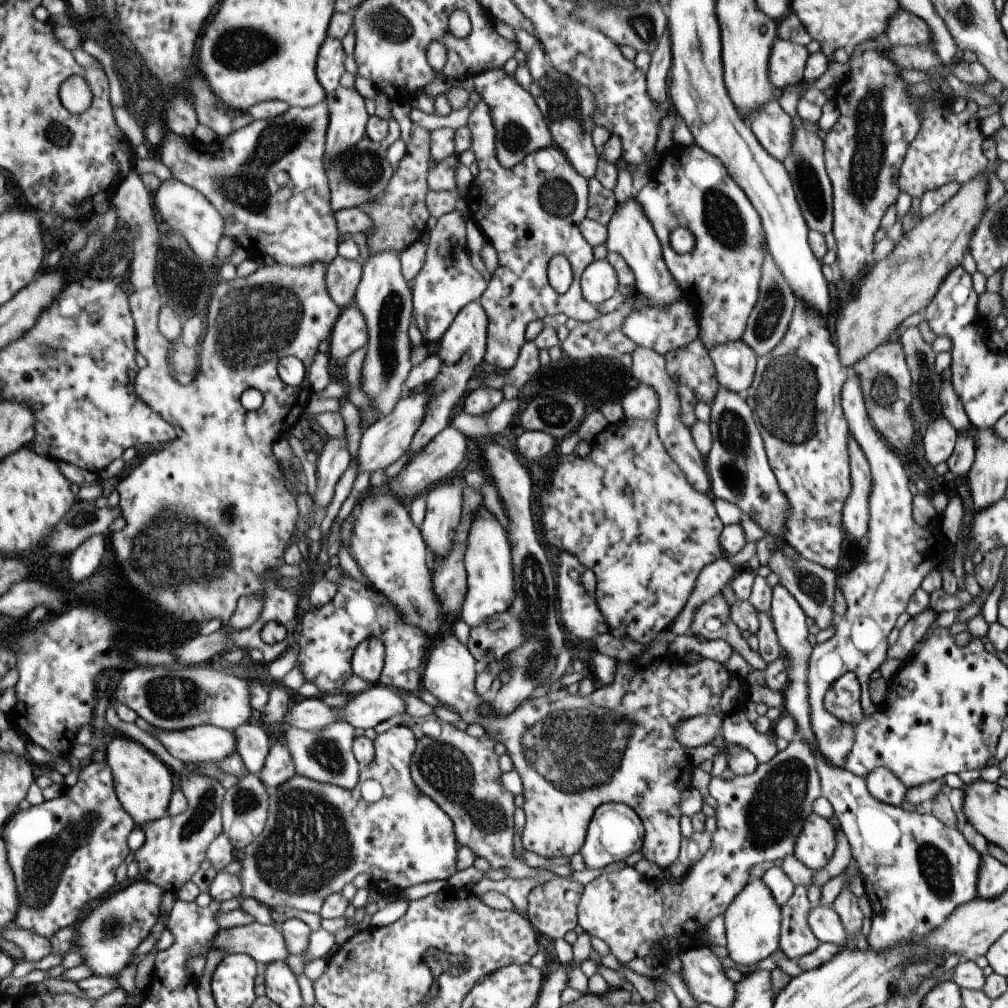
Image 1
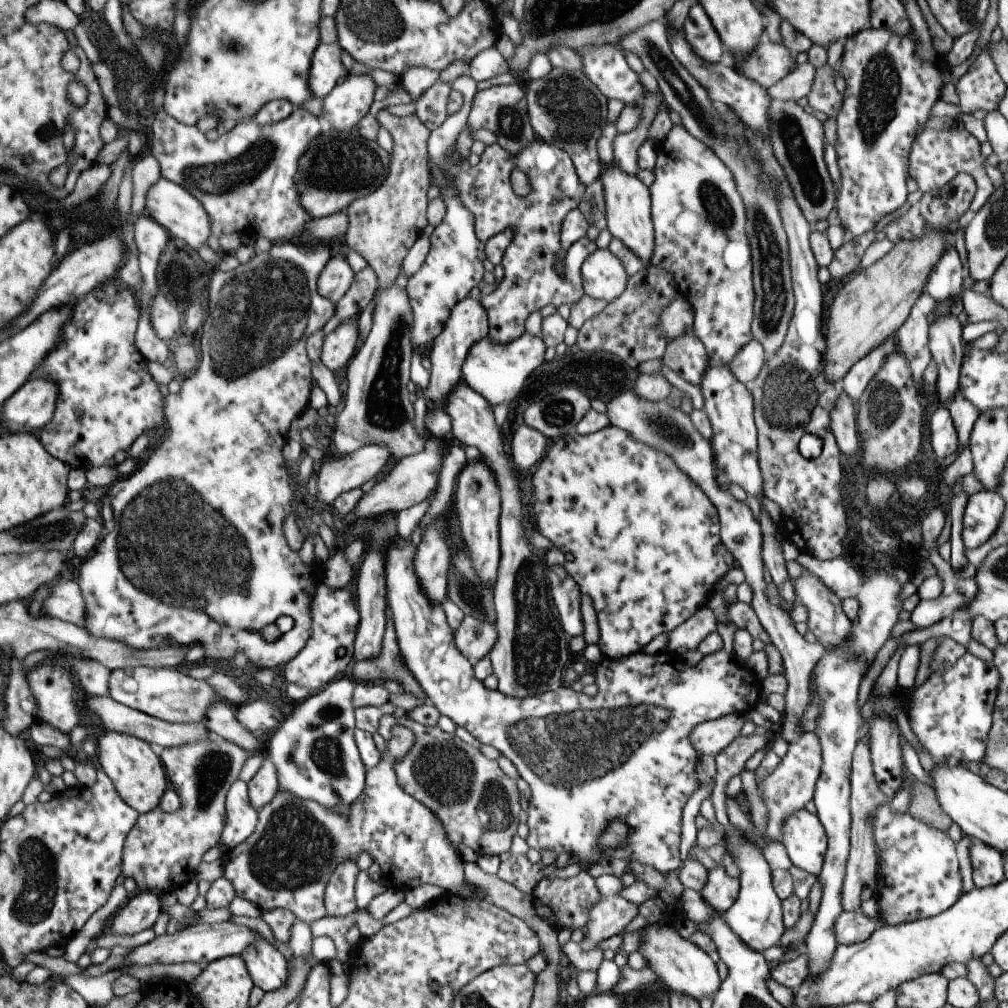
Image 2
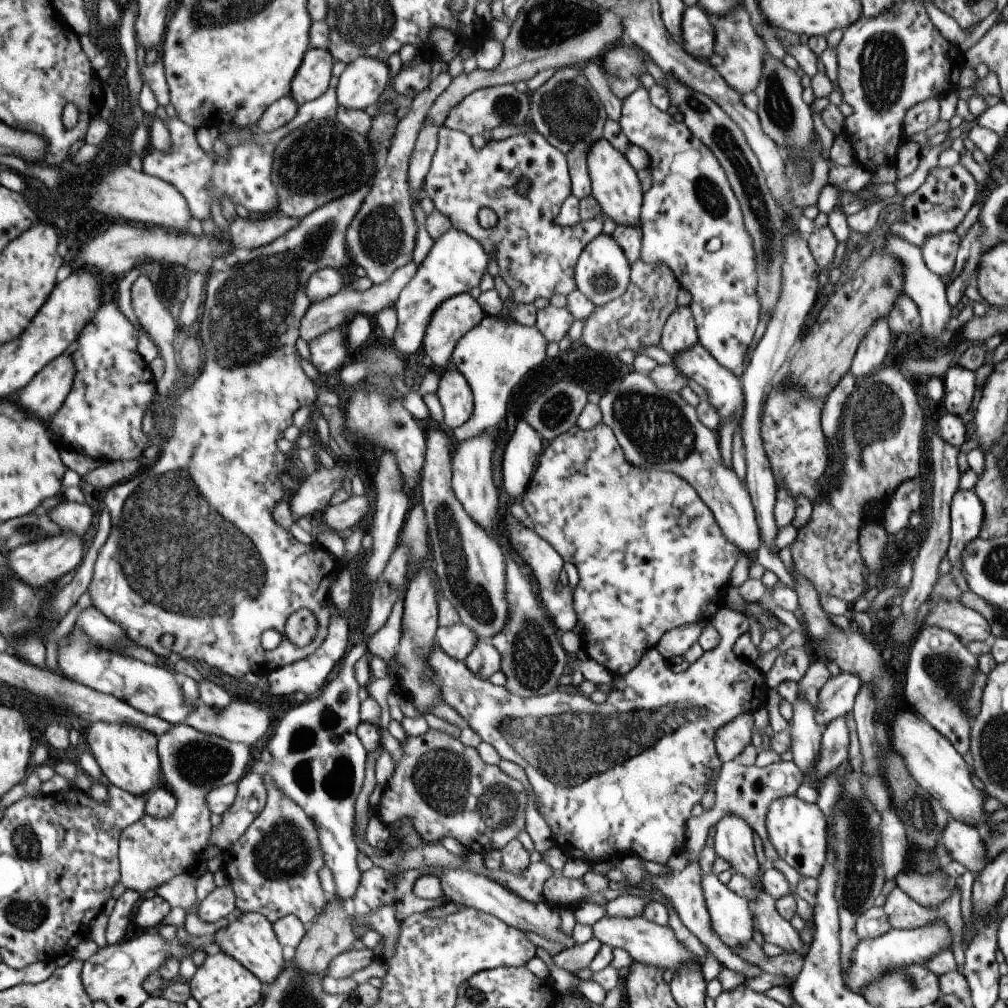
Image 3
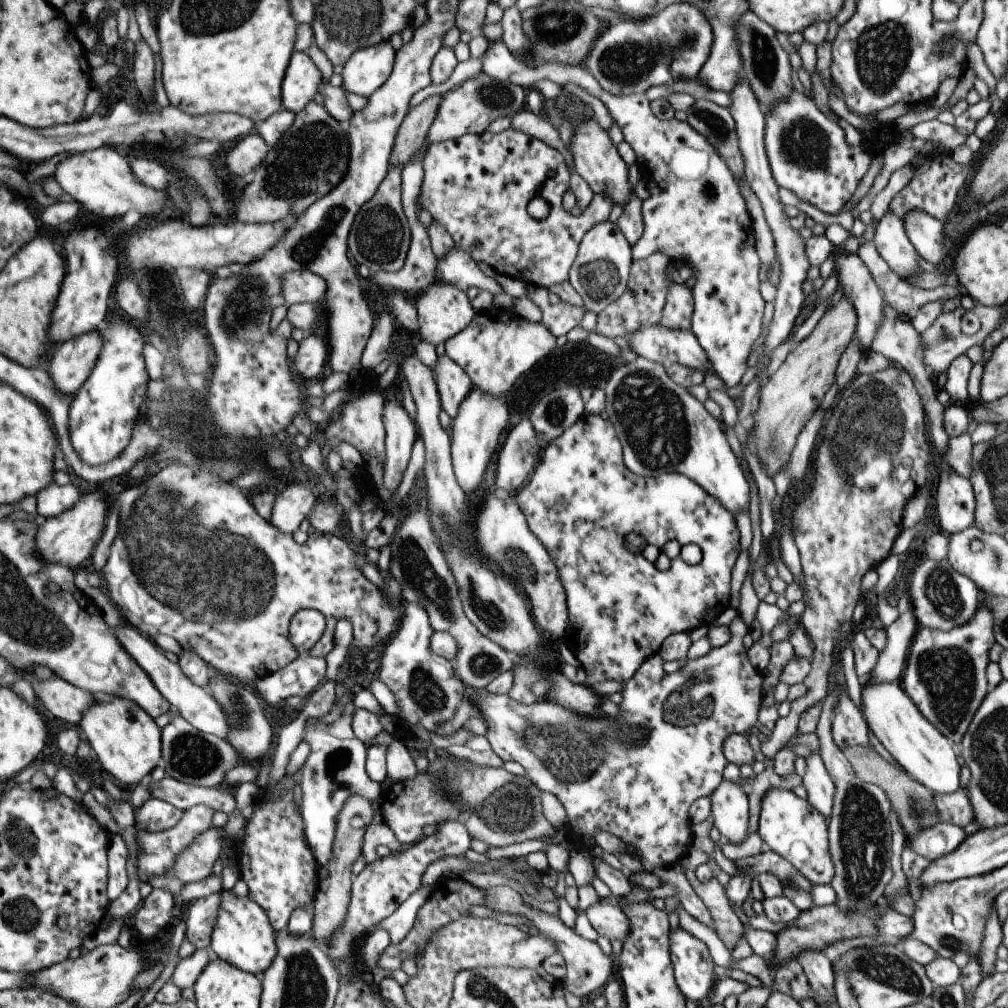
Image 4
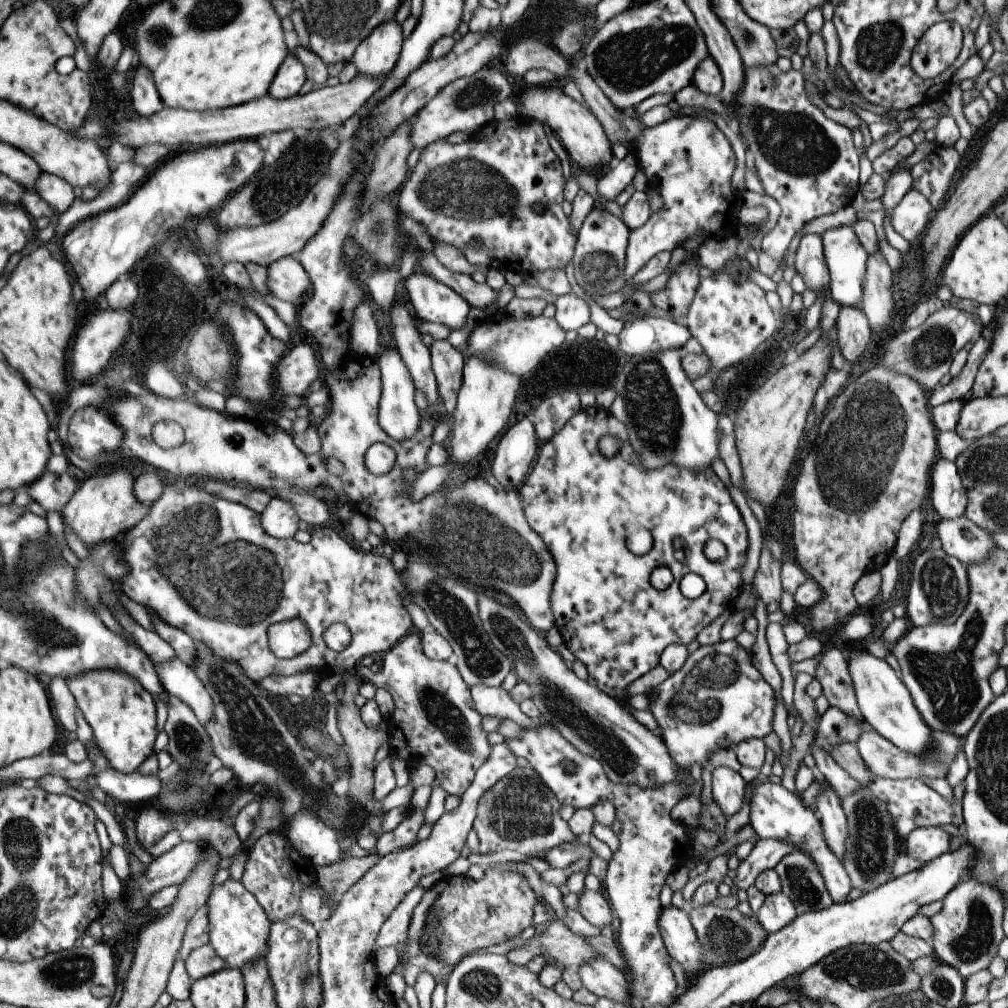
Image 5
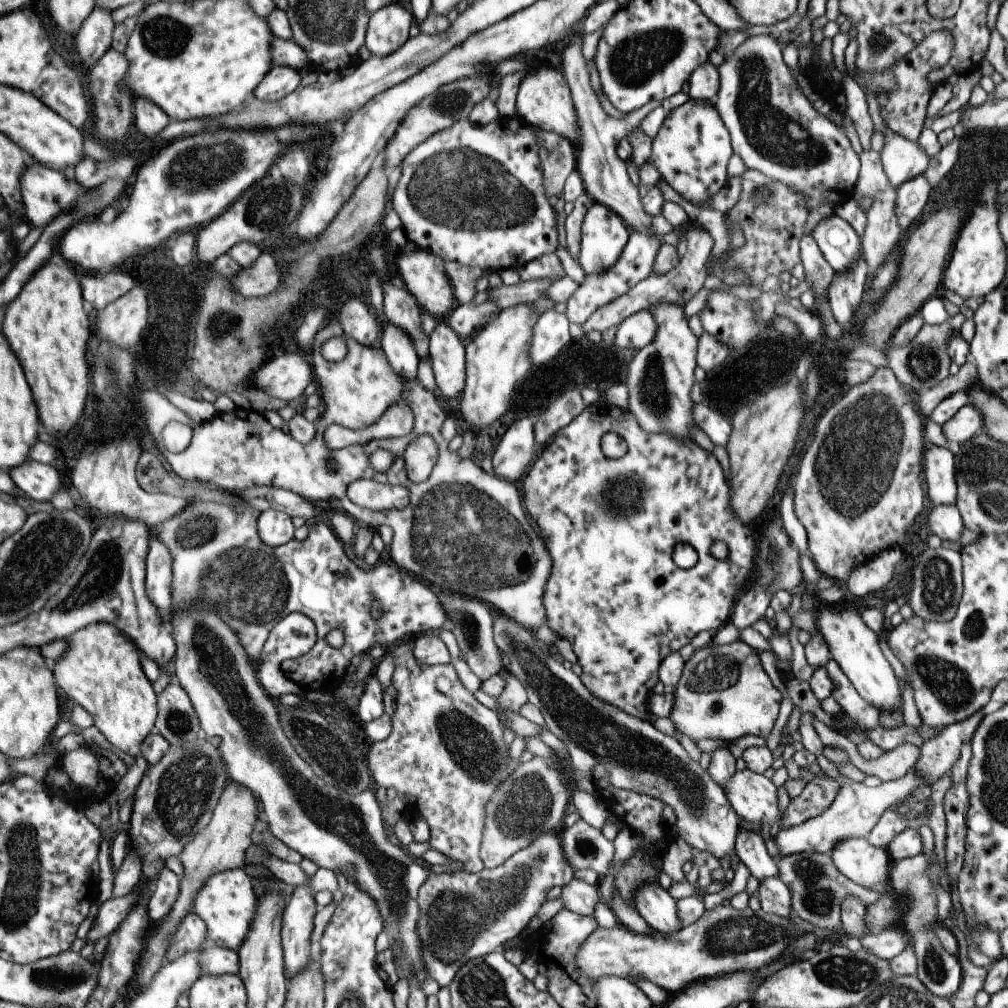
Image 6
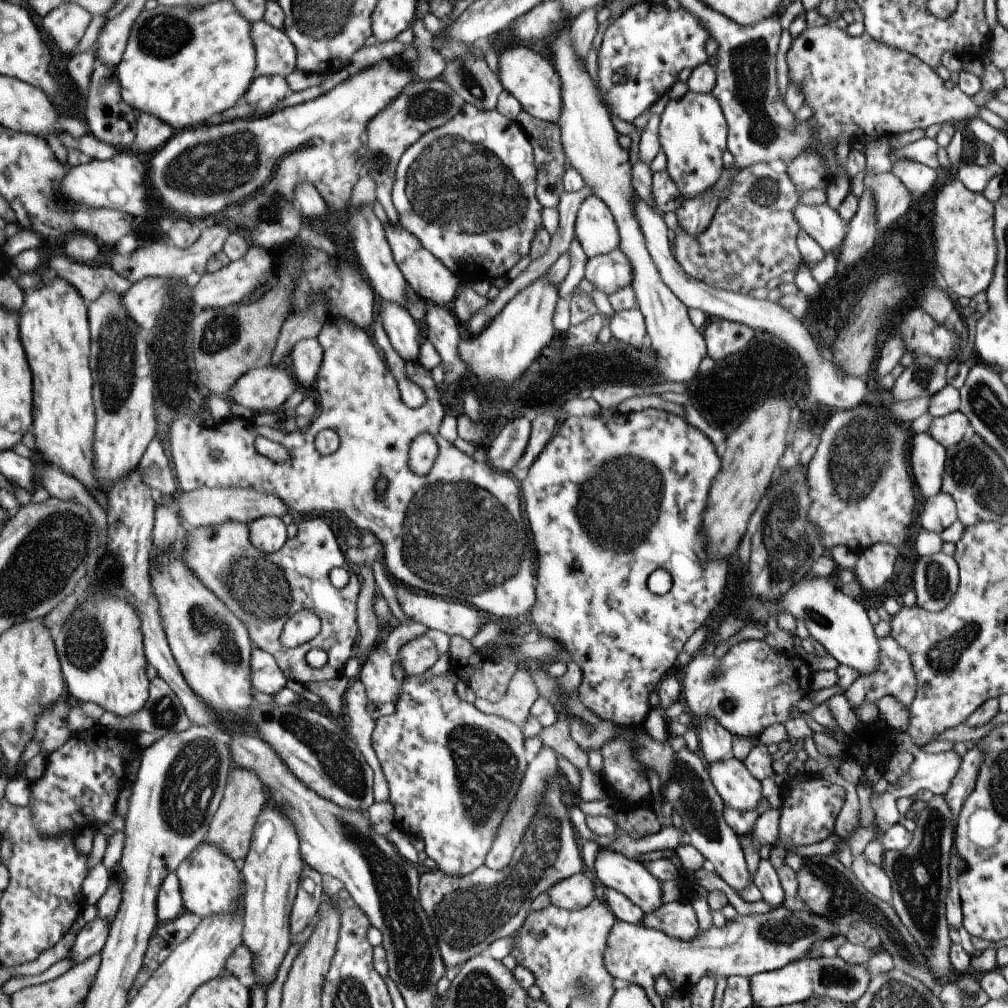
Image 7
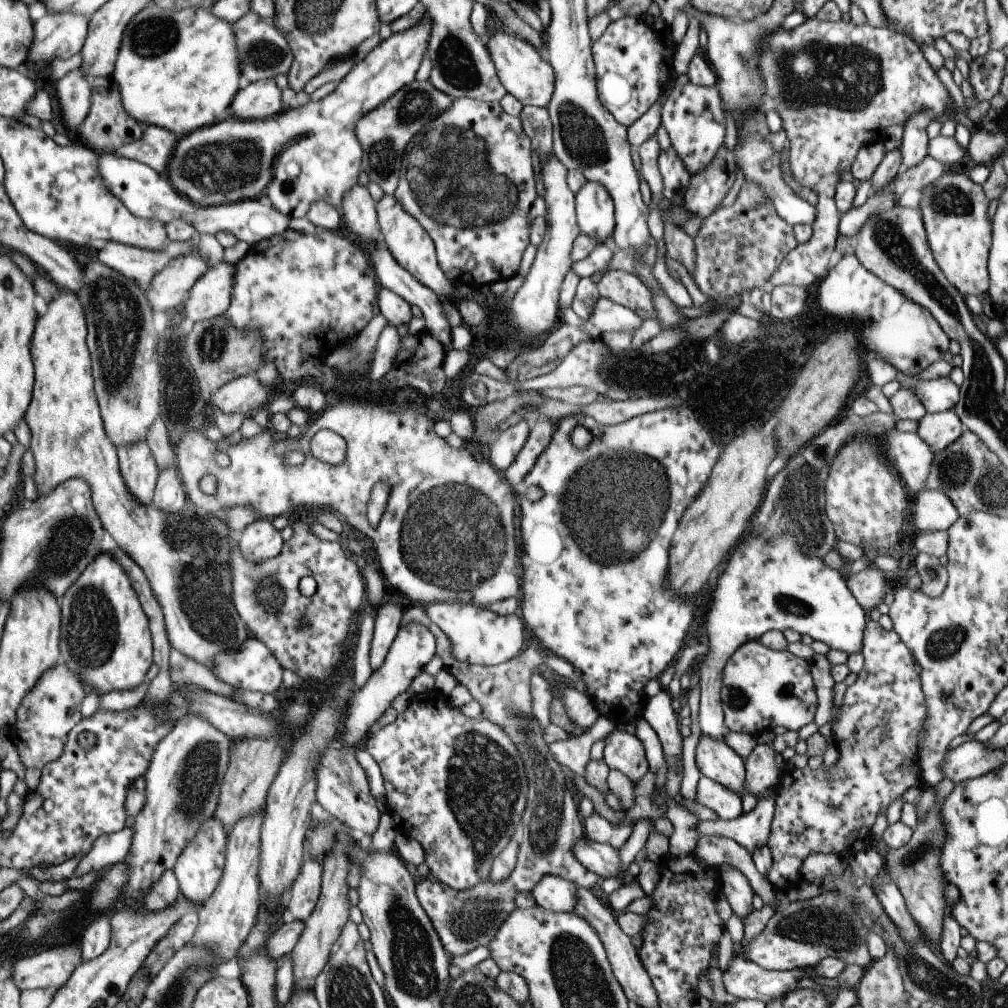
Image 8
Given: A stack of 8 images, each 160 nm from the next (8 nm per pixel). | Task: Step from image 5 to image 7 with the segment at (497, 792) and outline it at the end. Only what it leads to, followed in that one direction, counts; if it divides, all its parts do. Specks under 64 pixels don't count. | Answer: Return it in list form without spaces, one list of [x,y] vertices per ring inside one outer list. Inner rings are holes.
[[[543,745],[535,755],[535,758],[526,763],[521,782],[519,783],[518,791],[515,793],[514,799],[510,802],[506,815],[503,817],[499,828],[497,829],[495,838],[493,839],[491,848],[487,851],[484,858],[484,865],[492,871],[500,871],[505,868],[511,860],[515,847],[520,843],[522,834],[526,831],[527,825],[542,799],[542,792],[546,785],[546,780],[553,775],[558,767],[556,752]]]

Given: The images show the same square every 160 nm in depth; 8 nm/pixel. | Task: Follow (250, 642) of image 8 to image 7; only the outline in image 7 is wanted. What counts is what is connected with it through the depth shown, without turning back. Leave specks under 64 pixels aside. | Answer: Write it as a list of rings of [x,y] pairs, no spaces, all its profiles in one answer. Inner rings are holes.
[[[255,647],[250,652],[250,683],[255,690],[273,696],[285,687],[286,678],[275,663],[274,656]]]

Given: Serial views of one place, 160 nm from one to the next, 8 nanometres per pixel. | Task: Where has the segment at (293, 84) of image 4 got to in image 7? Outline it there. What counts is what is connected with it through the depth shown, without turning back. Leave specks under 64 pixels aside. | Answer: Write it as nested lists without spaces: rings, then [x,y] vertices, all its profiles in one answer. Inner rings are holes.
[[[257,74],[243,99],[255,114],[271,114],[289,92],[284,77]]]

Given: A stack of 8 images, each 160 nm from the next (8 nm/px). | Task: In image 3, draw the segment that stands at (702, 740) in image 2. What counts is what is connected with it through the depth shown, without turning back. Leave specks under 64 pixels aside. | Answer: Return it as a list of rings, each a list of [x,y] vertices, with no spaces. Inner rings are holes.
[[[752,712],[739,714],[727,724],[723,724],[713,734],[713,746],[716,757],[721,763],[735,761],[743,748],[750,744],[754,730]]]

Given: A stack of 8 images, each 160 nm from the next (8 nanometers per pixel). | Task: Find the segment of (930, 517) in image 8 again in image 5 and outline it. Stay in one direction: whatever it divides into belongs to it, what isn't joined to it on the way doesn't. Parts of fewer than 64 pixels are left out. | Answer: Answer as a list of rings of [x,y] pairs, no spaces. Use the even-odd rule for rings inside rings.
[[[965,515],[954,519],[939,519],[936,527],[937,542],[963,566],[982,561],[995,544],[989,533],[975,526]]]

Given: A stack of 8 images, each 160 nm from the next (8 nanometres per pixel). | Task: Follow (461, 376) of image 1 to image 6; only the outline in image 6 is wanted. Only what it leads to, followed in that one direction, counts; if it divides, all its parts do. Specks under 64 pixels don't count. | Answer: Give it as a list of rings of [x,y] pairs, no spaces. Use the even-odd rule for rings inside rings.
[[[399,248],[396,265],[397,274],[405,284],[404,288],[415,297],[422,312],[427,312],[437,320],[453,311],[455,304],[453,304],[452,286],[447,278],[442,258],[423,249],[404,251],[403,248]]]

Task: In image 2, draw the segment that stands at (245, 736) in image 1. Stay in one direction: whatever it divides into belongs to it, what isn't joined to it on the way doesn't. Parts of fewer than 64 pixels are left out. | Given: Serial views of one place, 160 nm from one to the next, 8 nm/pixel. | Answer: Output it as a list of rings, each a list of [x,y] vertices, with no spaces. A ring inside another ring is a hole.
[[[216,700],[208,708],[204,723],[211,734],[237,744],[247,754],[254,755],[257,751],[257,740],[250,731],[238,723],[234,717],[234,709],[235,707],[229,702]]]

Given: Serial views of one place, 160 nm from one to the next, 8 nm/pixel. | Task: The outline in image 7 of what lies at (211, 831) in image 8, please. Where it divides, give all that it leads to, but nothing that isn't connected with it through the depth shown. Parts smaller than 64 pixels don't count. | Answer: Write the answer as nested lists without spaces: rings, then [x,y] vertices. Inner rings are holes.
[[[203,842],[189,858],[183,860],[176,872],[187,910],[205,917],[236,911],[243,894],[242,877],[237,862],[233,862],[219,845]]]

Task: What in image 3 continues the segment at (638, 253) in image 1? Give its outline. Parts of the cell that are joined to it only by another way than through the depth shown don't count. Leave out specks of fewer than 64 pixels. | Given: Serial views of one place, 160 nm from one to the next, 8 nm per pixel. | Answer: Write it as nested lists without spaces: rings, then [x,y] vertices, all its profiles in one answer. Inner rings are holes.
[[[595,140],[587,152],[587,172],[589,172],[590,196],[599,204],[603,217],[615,222],[615,226],[639,226],[639,214],[643,202],[636,171],[627,163],[607,140]]]

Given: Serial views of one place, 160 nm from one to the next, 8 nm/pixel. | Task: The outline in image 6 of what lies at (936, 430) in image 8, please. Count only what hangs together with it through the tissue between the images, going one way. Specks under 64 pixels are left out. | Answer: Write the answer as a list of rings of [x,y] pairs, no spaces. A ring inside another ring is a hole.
[[[963,405],[940,427],[945,440],[953,447],[983,431],[981,415],[971,405]]]

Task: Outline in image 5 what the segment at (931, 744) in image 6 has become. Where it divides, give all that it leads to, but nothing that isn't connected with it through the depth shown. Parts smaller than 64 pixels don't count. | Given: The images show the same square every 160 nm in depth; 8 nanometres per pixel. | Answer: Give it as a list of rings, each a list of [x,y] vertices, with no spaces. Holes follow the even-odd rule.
[[[873,731],[862,732],[854,745],[872,776],[888,779],[944,778],[951,761],[962,748],[964,738],[945,731],[932,731],[931,734],[932,747],[921,756],[899,750],[894,744],[891,744],[891,741],[885,740]]]

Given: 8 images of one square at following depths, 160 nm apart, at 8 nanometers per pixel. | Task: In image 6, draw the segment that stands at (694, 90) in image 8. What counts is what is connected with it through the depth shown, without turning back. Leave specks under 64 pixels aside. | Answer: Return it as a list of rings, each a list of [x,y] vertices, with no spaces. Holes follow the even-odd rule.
[[[687,99],[683,104],[666,113],[657,134],[650,142],[650,151],[648,163],[657,169],[663,182],[681,198],[699,207],[706,198],[715,194],[717,189],[725,184],[727,176],[725,165],[732,154],[729,133],[714,109],[713,103],[695,99]]]

